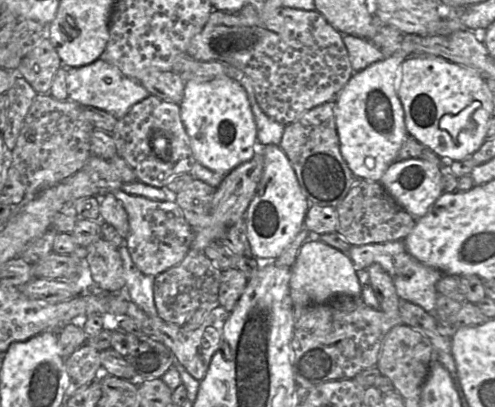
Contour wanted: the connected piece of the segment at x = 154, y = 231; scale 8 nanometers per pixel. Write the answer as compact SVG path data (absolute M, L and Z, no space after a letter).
M121 189L109 191L107 194L113 194L127 212L129 233L124 244L139 271L155 277L185 258L191 249L194 230L185 220L176 202L151 200L142 196L130 195Z

